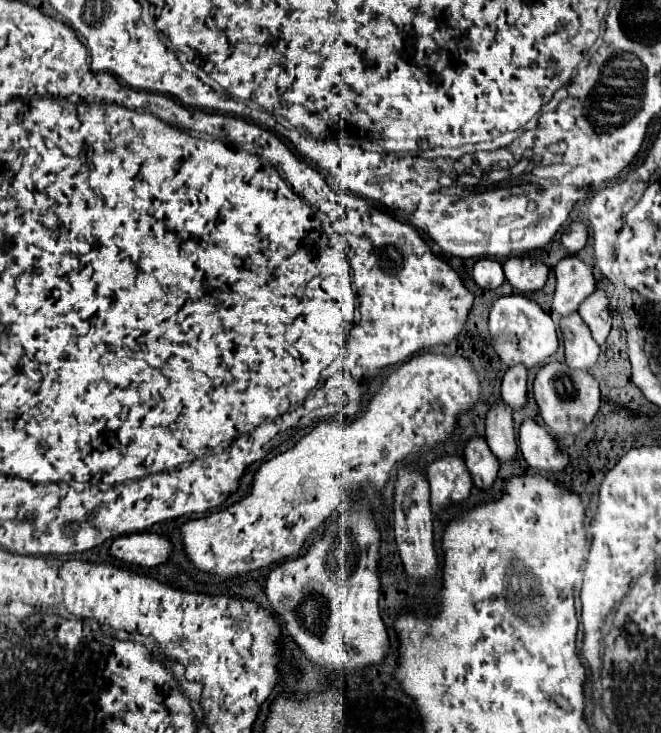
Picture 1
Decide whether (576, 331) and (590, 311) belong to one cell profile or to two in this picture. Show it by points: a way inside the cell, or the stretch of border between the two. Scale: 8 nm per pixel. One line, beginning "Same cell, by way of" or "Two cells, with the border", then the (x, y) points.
Two cells, with the border (578, 311), (578, 314), (580, 314), (582, 320), (584, 320), (585, 325), (588, 325), (589, 331), (592, 333), (594, 340), (600, 345)

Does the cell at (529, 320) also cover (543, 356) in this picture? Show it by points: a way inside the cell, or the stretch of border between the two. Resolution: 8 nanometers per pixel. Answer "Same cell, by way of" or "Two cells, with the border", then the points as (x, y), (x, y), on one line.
Same cell, by way of (544, 349)

